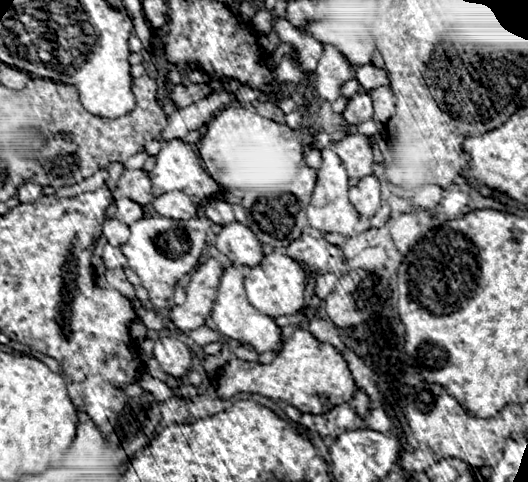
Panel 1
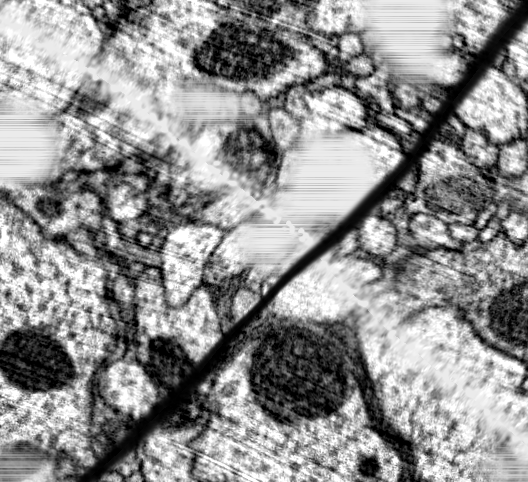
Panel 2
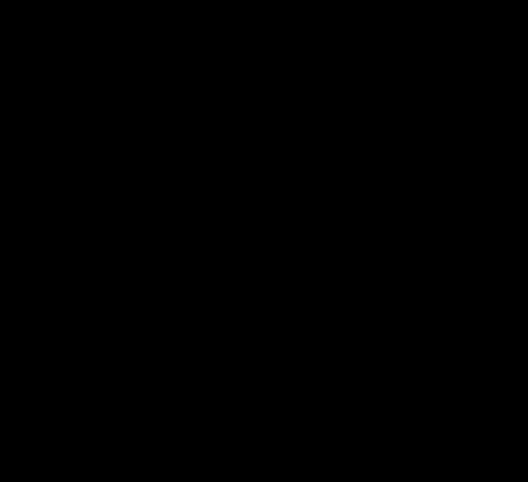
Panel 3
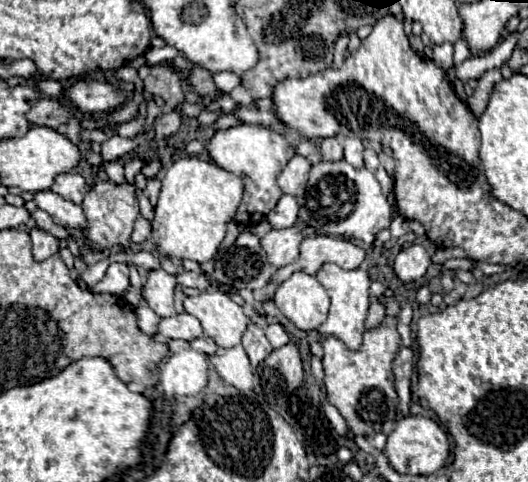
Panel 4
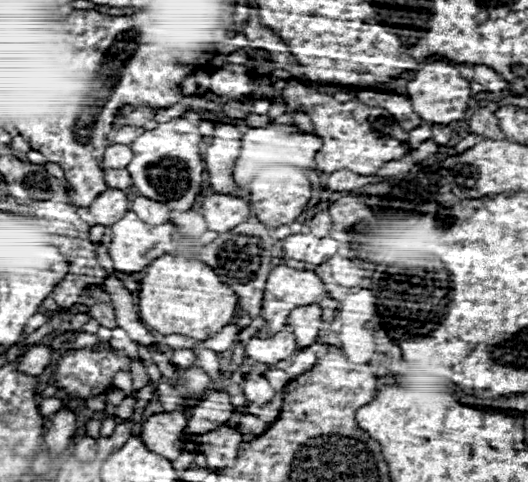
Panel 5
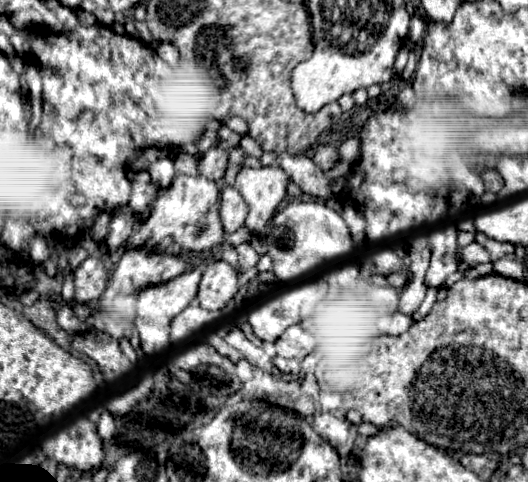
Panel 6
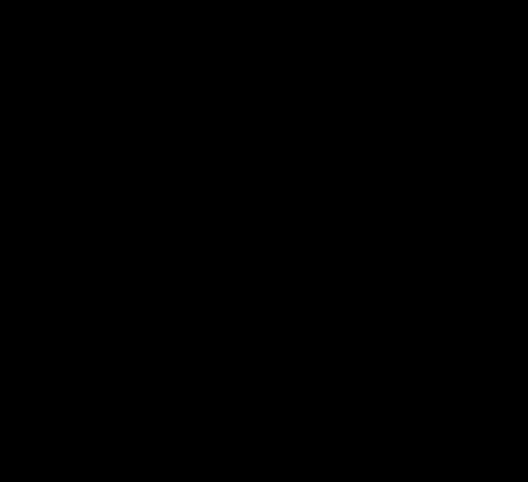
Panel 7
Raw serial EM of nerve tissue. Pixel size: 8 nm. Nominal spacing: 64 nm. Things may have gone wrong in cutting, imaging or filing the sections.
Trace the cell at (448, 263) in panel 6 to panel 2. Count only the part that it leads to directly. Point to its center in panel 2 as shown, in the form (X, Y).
(517, 226)

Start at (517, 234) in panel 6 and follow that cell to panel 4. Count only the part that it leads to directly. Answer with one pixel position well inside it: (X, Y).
(29, 163)

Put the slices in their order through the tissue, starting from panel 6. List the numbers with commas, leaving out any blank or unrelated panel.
6, 1, 5, 4, 2

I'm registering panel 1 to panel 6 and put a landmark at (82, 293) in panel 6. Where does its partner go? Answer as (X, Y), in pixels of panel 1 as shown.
(176, 365)

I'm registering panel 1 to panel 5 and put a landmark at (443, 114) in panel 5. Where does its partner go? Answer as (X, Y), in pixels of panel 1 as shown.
(373, 442)

